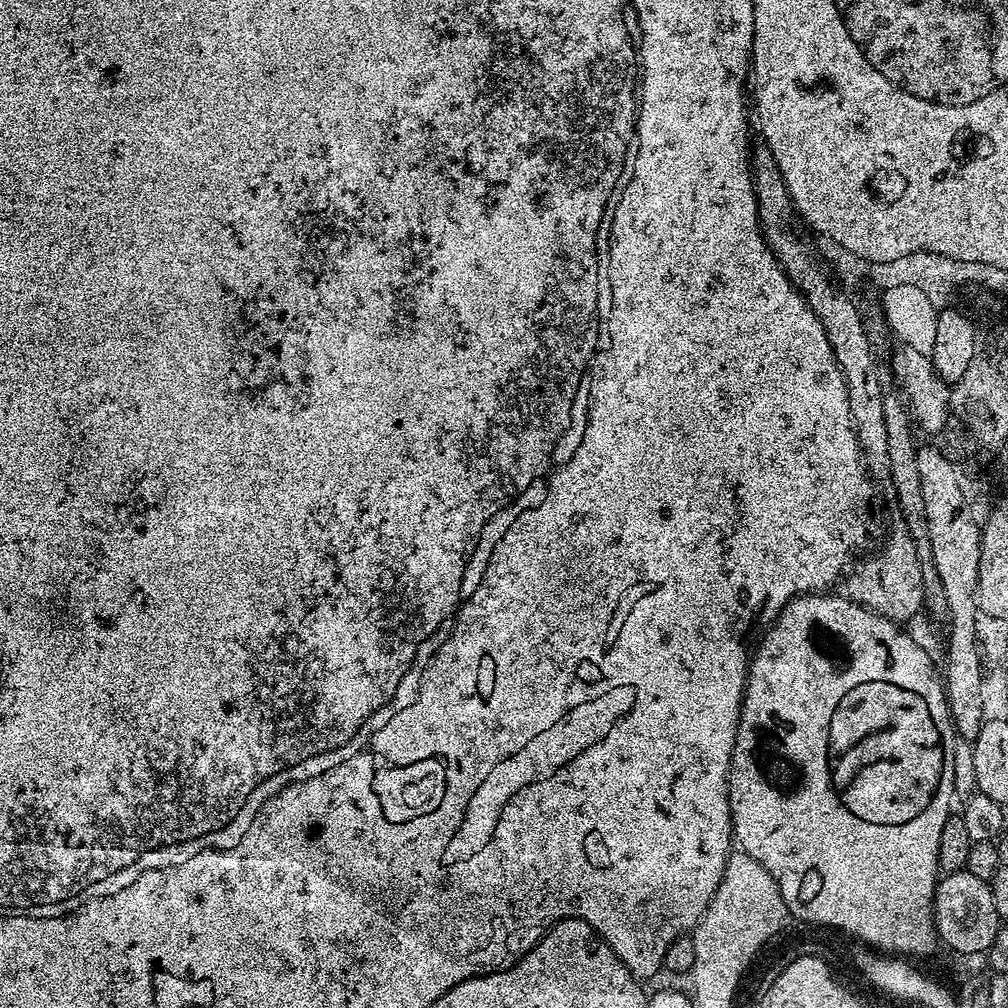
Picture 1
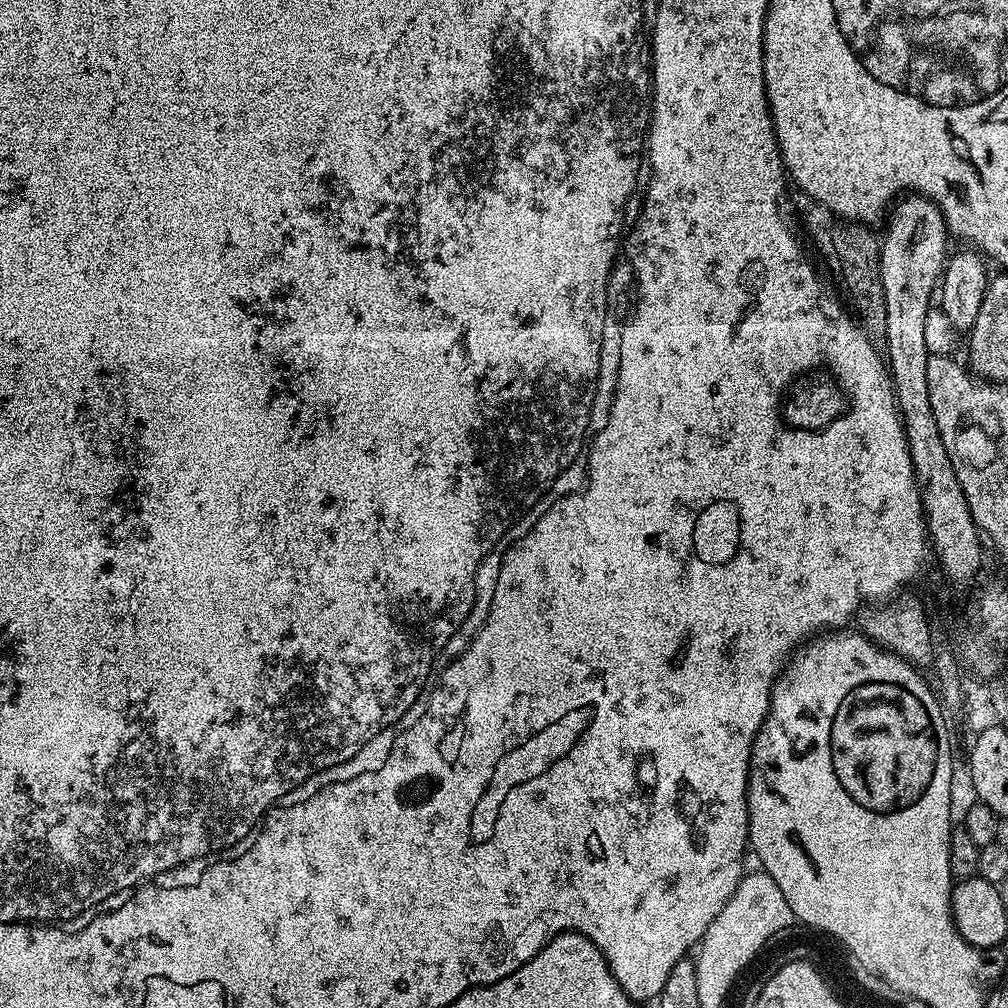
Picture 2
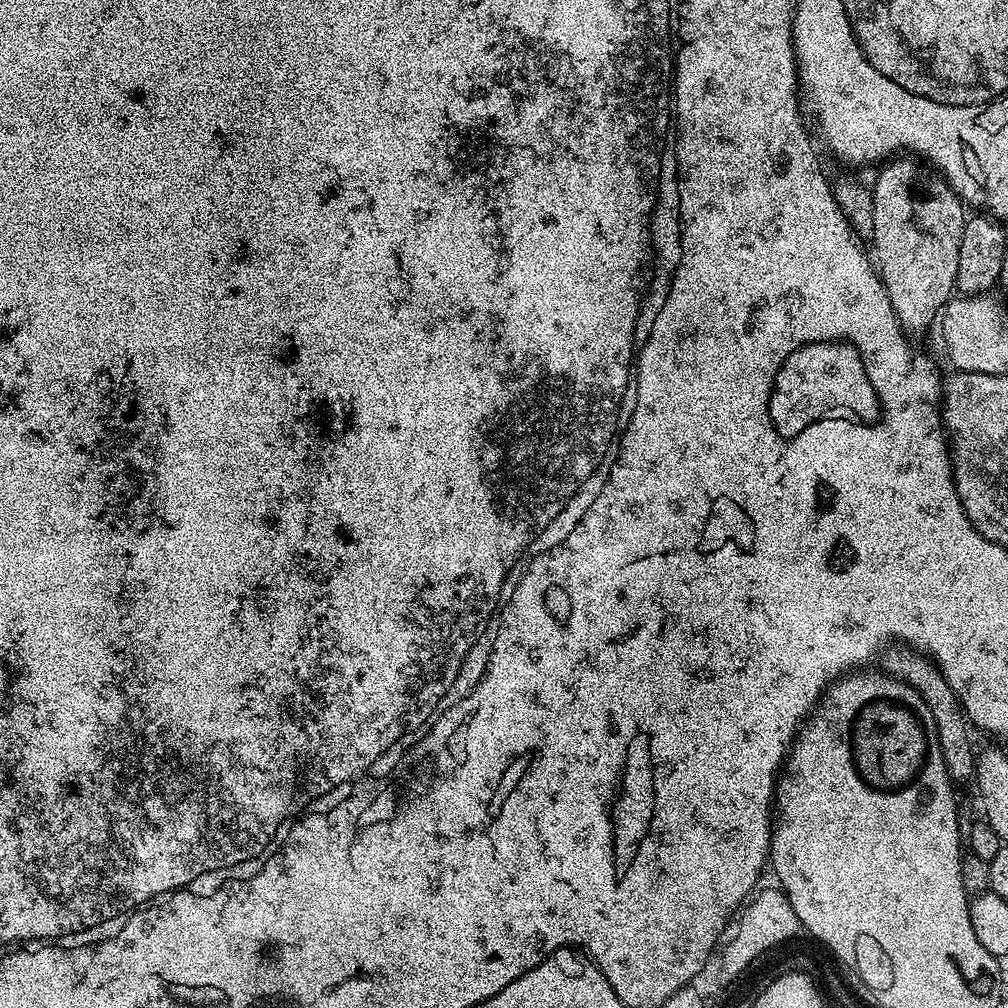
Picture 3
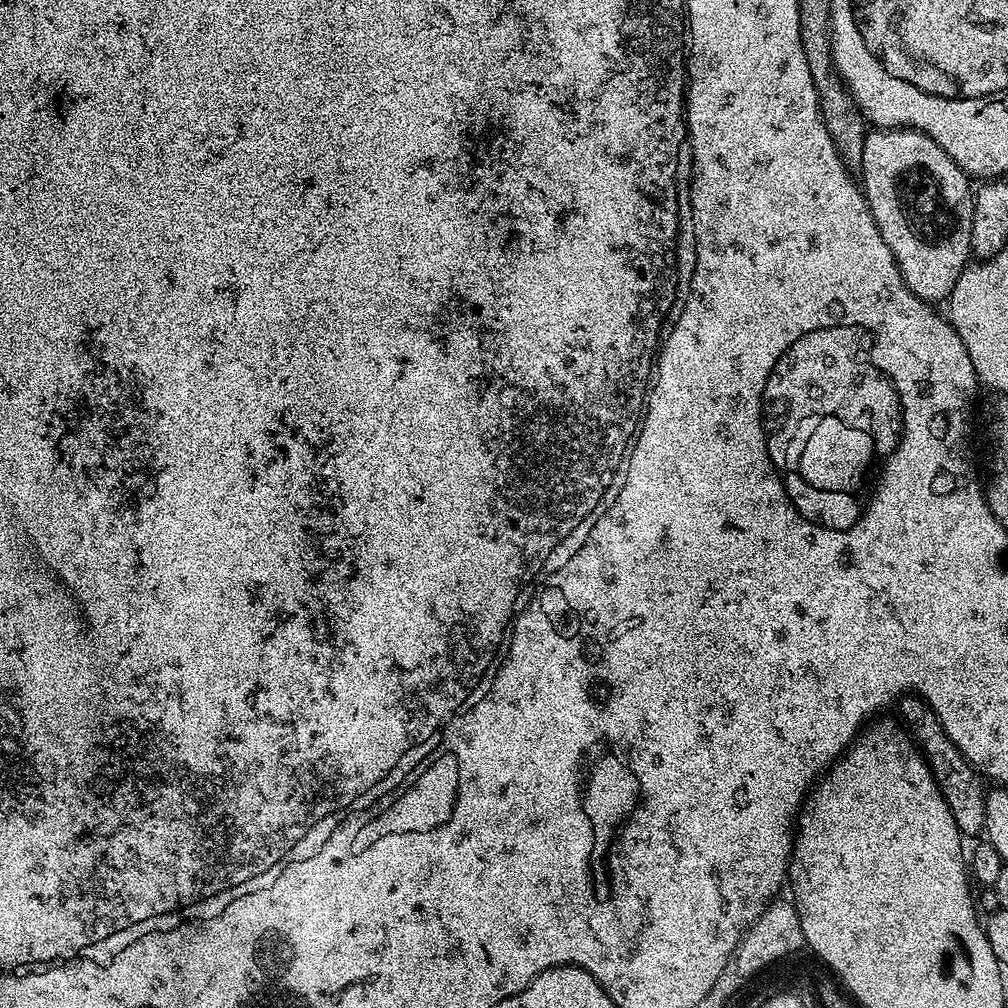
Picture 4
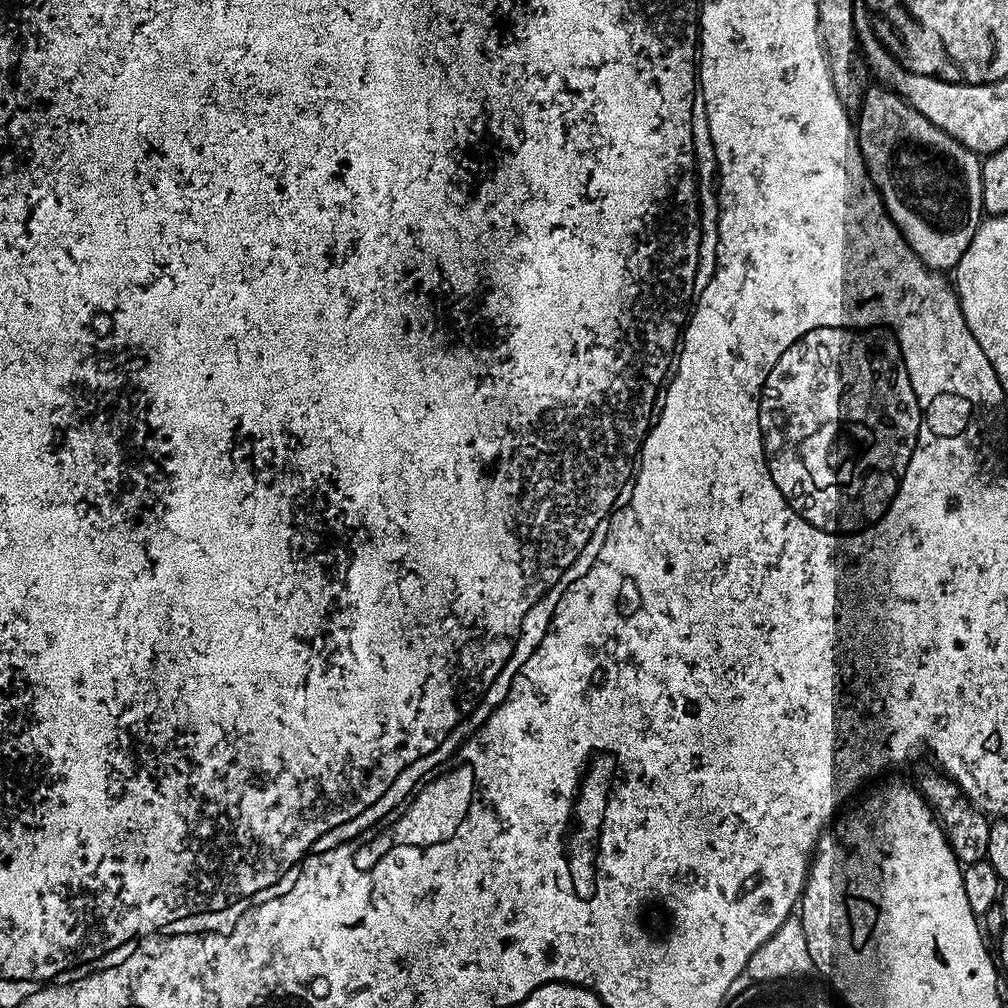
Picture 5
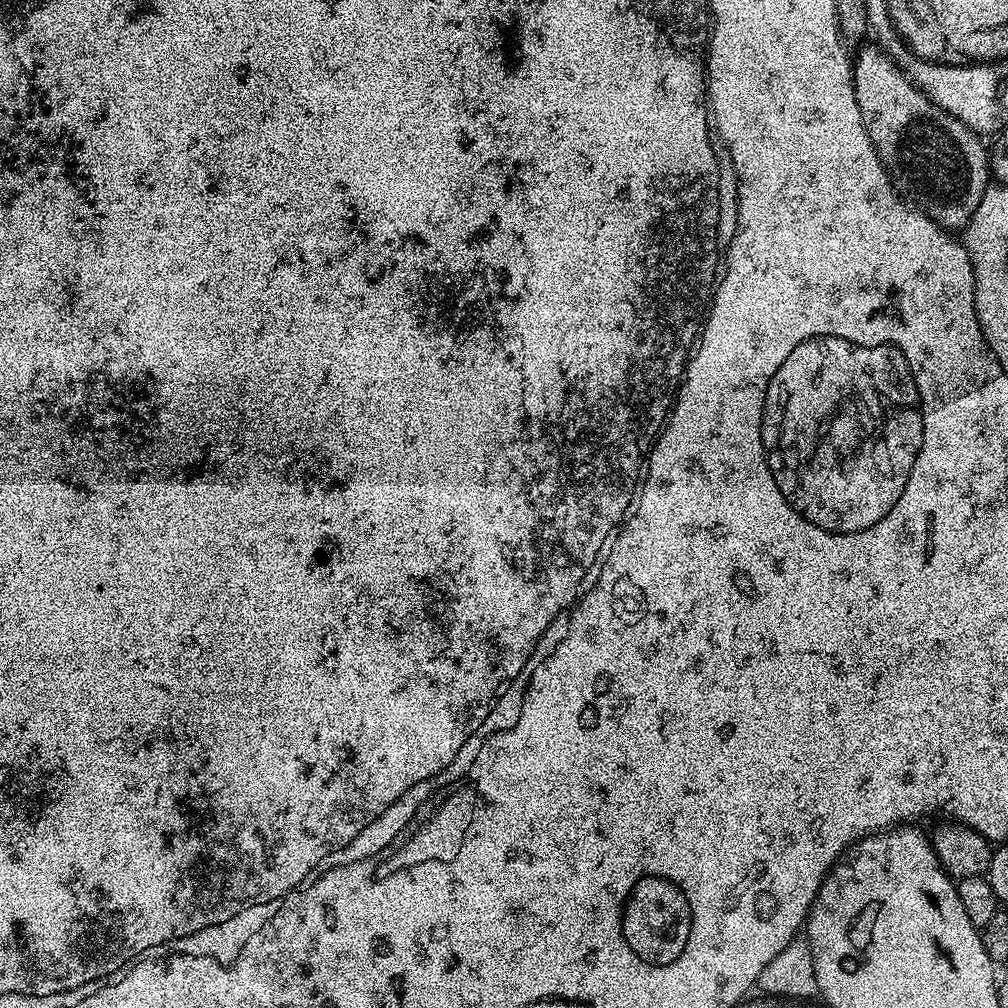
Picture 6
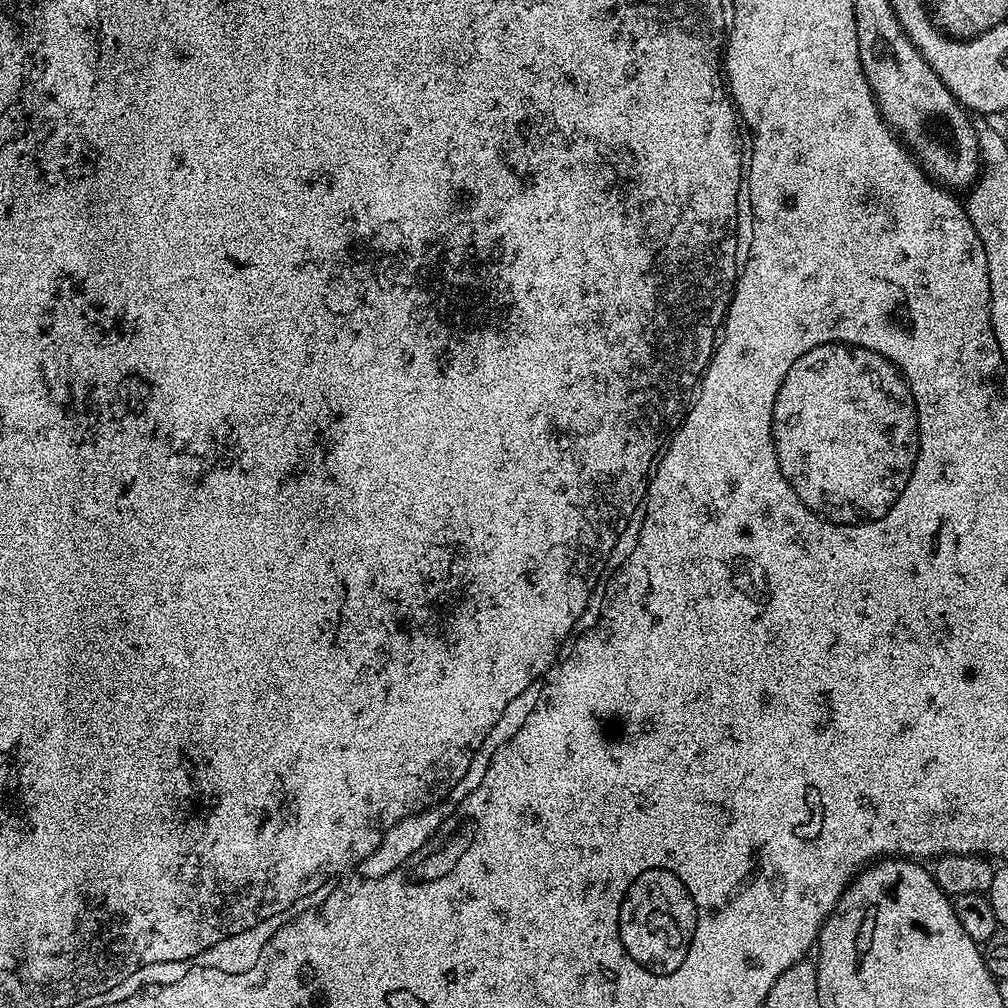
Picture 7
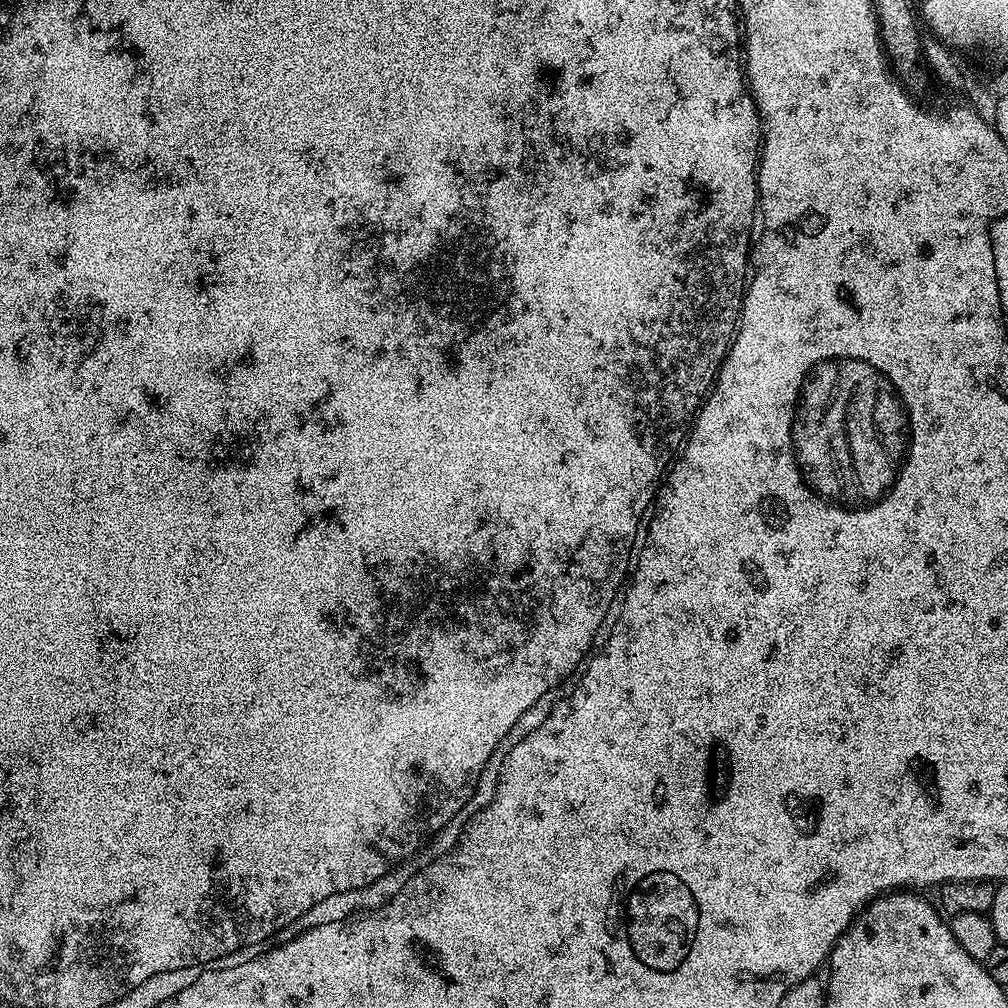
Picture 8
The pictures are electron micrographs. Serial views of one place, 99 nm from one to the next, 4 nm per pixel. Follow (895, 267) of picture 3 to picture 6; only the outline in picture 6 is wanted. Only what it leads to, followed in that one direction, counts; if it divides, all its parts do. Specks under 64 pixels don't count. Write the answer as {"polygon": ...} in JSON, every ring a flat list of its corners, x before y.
{"polygon":[[872,42,868,43,859,49,861,52,857,56,855,53,852,80,856,84,854,94,858,98,858,110,862,110,862,122,866,126,866,134,870,134,870,142,874,142,880,161,884,163,884,168,892,177,897,189,911,197,935,224,949,230,967,228,968,219,972,217,974,210,978,210,978,202,982,202,982,194,990,183,989,149,980,141,983,139,972,129,967,128,960,119,939,108,886,55,883,48]]}

